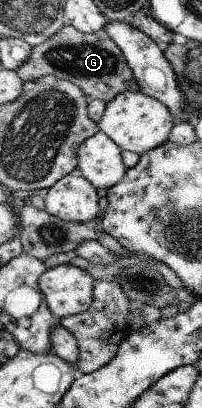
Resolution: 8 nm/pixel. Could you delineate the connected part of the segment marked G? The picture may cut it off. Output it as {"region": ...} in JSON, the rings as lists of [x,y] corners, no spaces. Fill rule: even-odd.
{"region":[[[65,24],[54,36],[33,46],[29,59],[16,71],[24,83],[46,75],[73,82],[89,99],[100,99],[105,103],[128,89],[132,92],[139,90],[121,48],[117,47],[115,40],[104,29],[95,33],[83,33],[72,25]]]}

